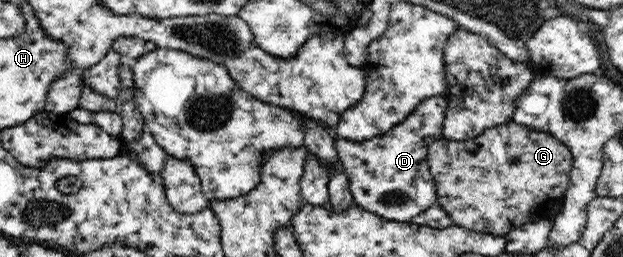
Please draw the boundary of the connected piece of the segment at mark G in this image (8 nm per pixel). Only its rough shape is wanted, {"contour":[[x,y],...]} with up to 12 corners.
{"contour":[[508,122],[429,145],[453,224],[505,236],[551,218],[572,154]]}

